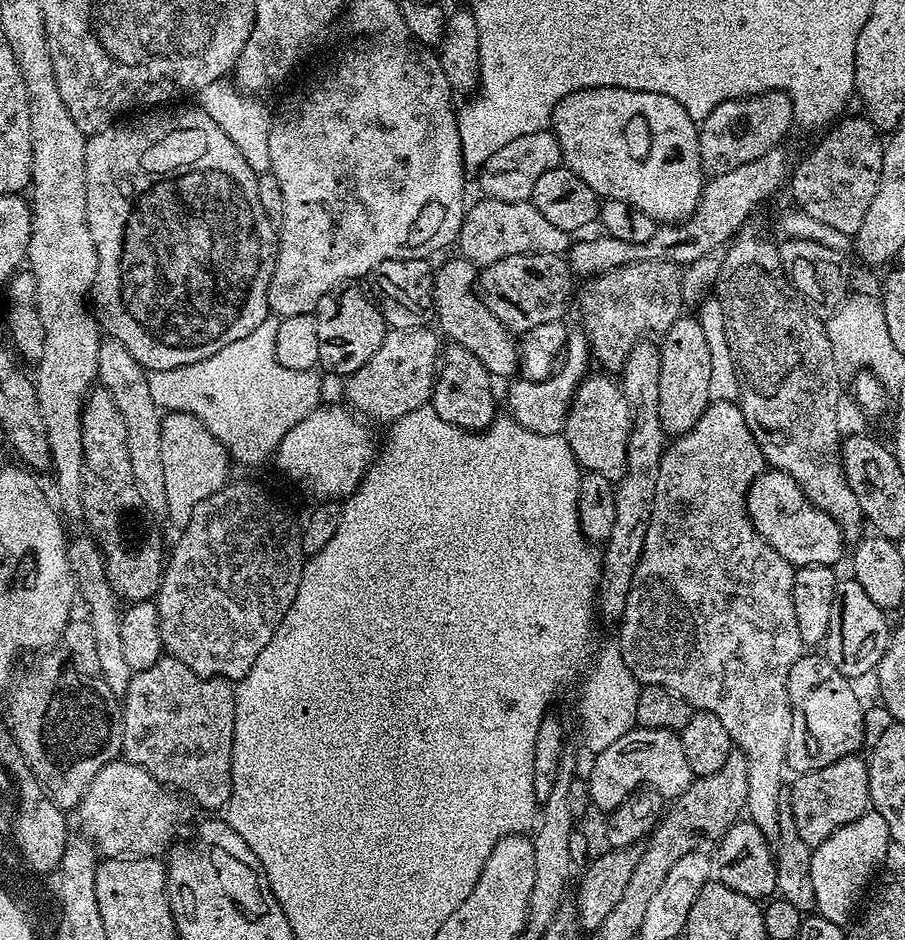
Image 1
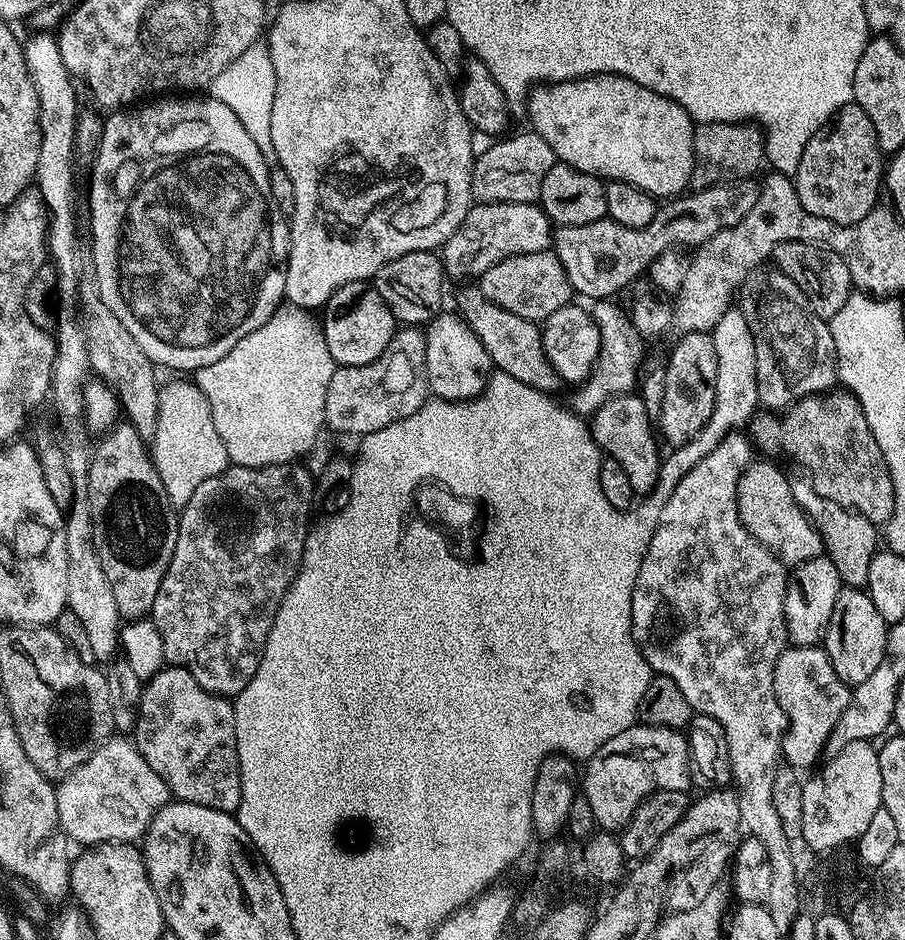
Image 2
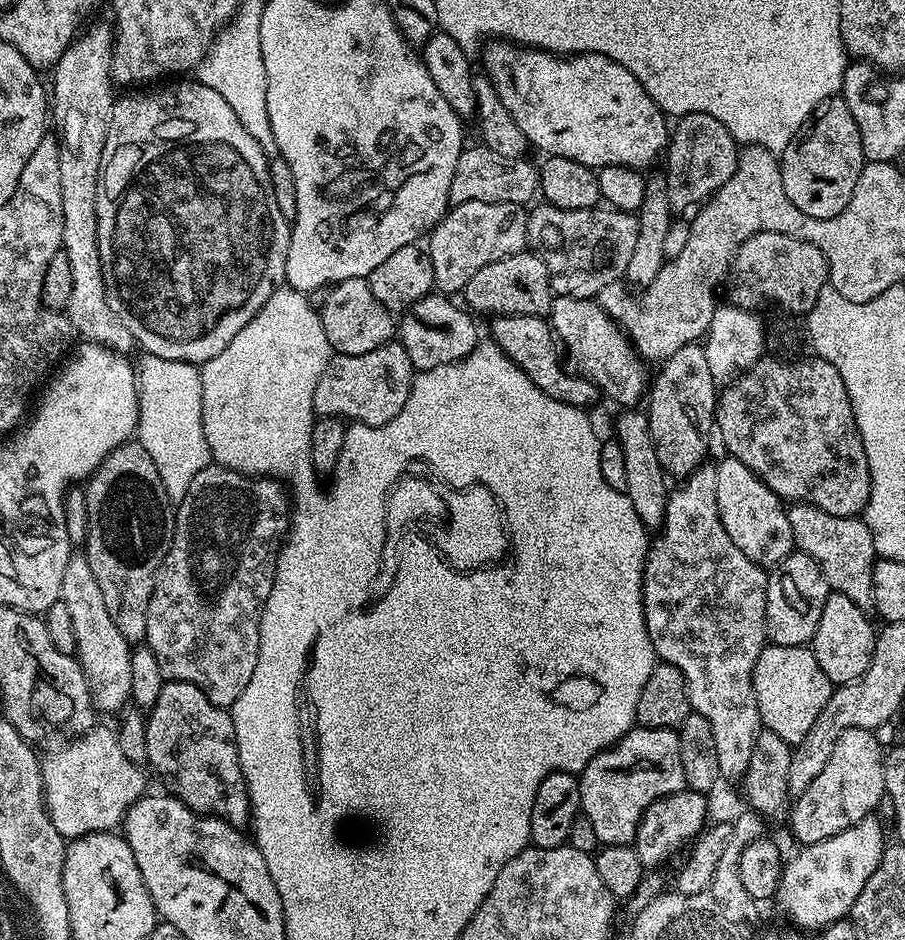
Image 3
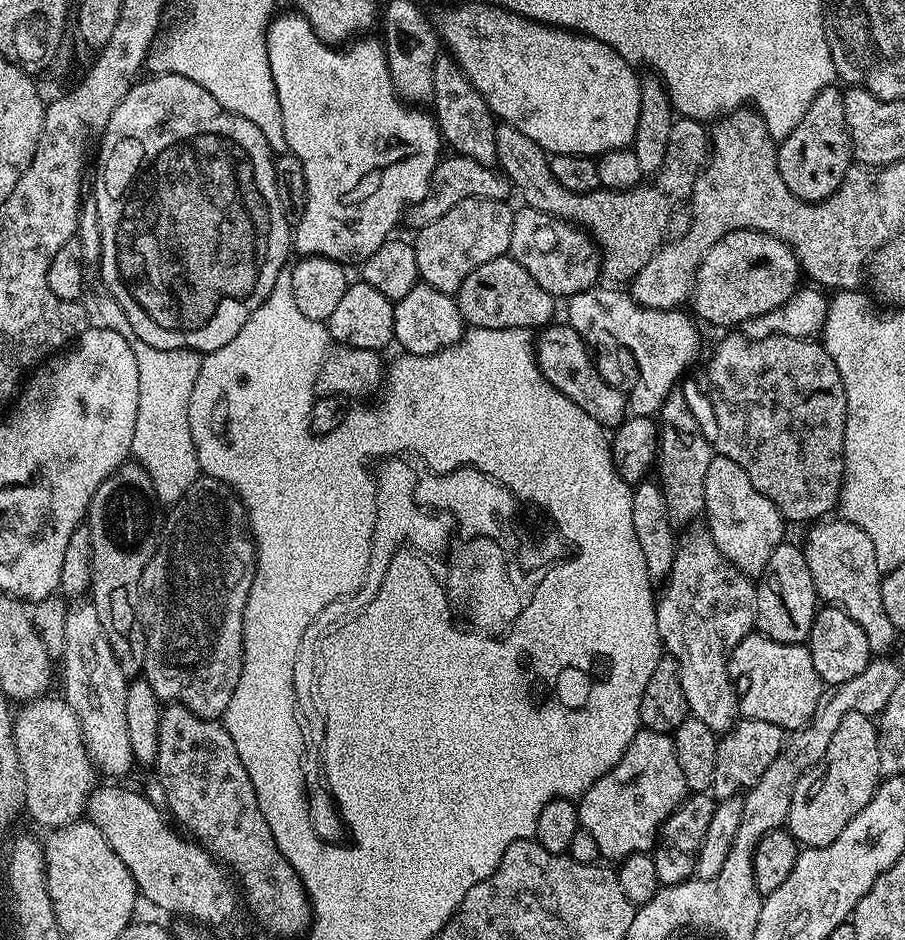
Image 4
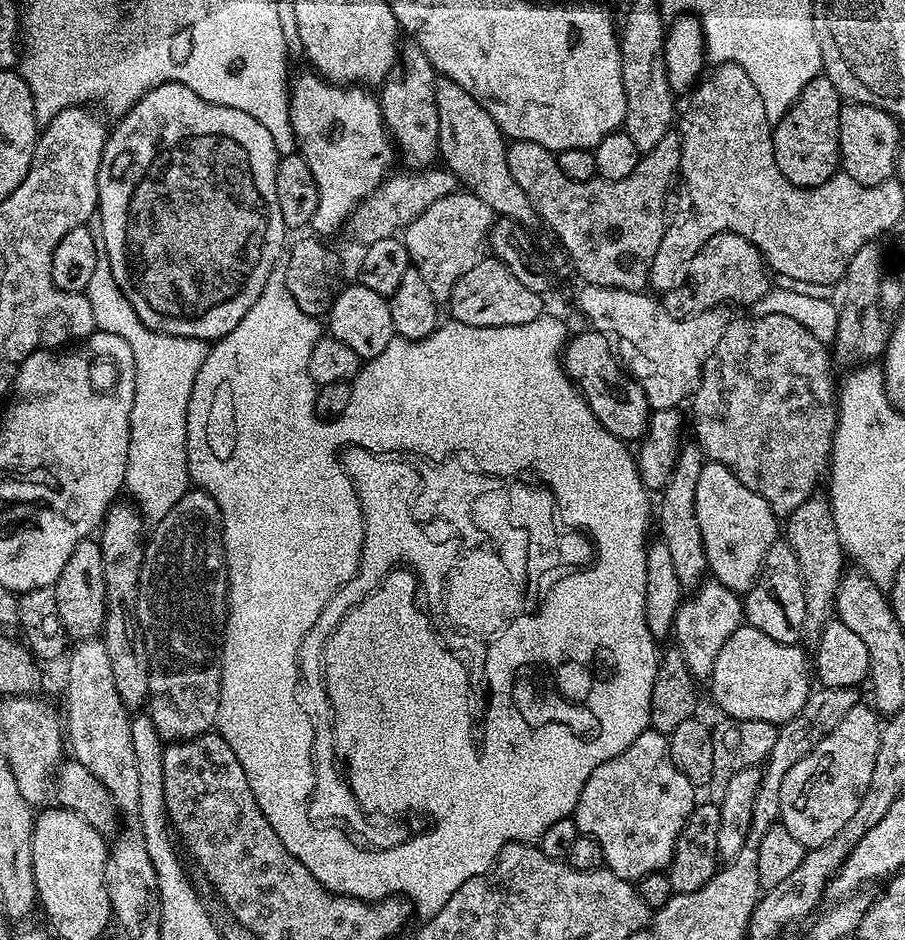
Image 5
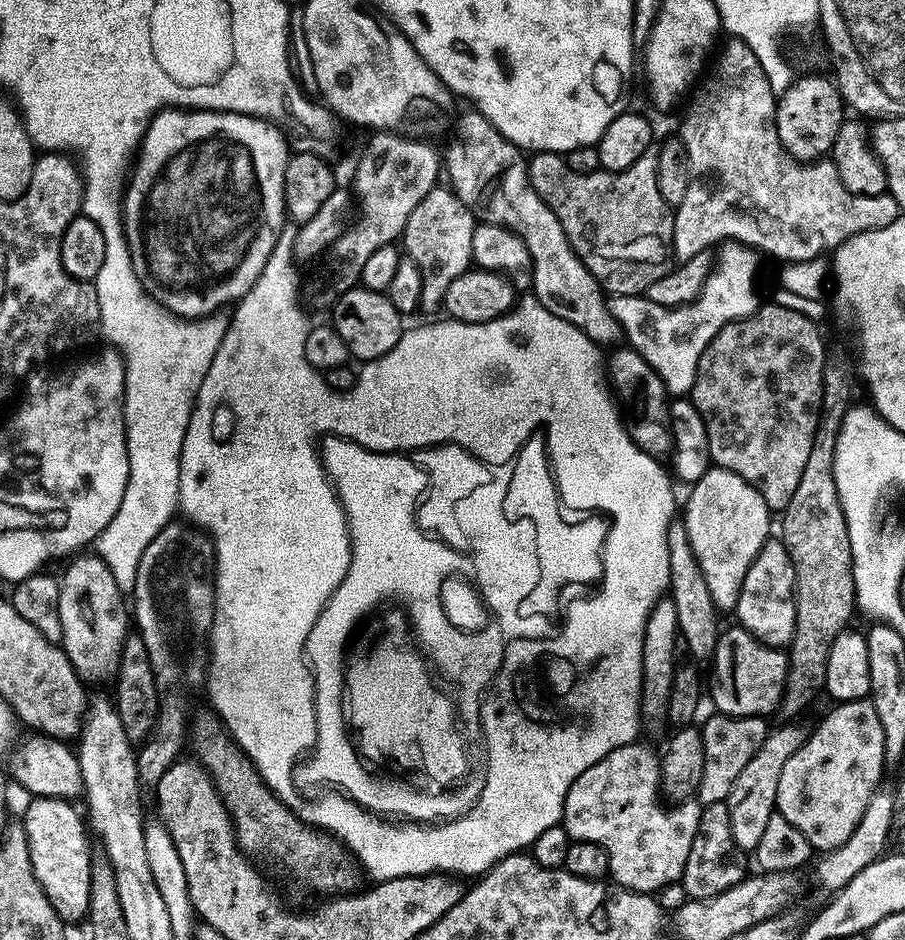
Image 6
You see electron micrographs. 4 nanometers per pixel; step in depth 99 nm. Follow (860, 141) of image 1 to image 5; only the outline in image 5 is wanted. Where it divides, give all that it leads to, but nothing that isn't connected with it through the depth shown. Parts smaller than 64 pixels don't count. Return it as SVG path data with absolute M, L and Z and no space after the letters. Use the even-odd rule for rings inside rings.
M821 74L805 86L788 113L781 120L775 121L772 130L774 162L778 162L778 170L782 170L782 174L794 182L794 186L817 188L840 168L838 122L841 103L842 98L834 82Z

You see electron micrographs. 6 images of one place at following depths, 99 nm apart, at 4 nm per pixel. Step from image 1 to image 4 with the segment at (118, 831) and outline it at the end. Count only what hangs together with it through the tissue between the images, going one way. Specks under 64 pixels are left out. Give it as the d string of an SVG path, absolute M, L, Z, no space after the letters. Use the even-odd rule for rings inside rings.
M52 699L33 700L14 716L14 738L26 790L24 807L33 822L47 830L75 824L85 815L98 777L98 769L84 744L80 719L67 700Z

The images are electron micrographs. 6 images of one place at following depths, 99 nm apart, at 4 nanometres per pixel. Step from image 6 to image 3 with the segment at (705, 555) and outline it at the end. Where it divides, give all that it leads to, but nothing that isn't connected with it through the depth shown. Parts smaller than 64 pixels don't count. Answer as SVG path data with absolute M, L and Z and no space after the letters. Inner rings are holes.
M725 455L716 469L716 501L718 514L726 534L730 534L730 542L746 554L755 564L774 566L782 562L794 551L792 527L788 517L788 508L766 482L762 482L738 458Z

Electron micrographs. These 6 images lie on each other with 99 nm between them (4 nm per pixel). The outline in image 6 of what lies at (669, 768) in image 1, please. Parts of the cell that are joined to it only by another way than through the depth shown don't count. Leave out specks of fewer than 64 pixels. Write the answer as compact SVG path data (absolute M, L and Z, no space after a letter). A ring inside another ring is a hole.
M640 743L610 750L606 758L574 778L566 794L562 823L571 840L594 842L606 850L608 876L615 883L635 892L656 894L668 884L683 881L686 858L704 810L696 798L664 808L660 756L650 745Z

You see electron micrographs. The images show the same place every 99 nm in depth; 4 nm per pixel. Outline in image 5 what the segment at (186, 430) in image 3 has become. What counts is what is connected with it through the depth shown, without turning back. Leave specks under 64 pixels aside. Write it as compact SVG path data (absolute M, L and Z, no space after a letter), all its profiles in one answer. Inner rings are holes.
M97 271L94 278L90 278L90 286L86 289L86 295L90 306L94 310L94 322L97 329L110 334L118 334L118 338L126 338L126 342L130 342L130 350L134 350L134 362L136 363L136 393L134 394L134 406L130 410L130 438L128 439L128 465L126 466L126 474L124 475L124 488L129 492L131 503L140 509L140 515L145 521L158 522L162 518L166 518L166 514L170 514L170 510L174 510L174 506L178 503L186 493L190 490L190 481L188 479L188 439L186 438L186 414L188 413L188 403L190 402L190 394L194 390L194 378L198 378L198 370L202 370L202 362L206 362L208 357L209 341L199 340L198 338L182 338L181 336L167 336L161 332L155 332L145 326L138 318L138 314L134 314L134 306L130 306L130 302L122 294L122 290L117 286L116 280L113 278L111 271Z

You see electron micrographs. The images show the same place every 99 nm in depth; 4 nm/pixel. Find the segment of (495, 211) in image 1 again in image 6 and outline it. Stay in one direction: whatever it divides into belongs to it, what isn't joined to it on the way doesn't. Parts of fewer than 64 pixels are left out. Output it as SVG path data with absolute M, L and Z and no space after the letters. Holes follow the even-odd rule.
M448 186L432 188L430 194L426 194L426 198L422 198L418 206L414 206L414 214L410 214L404 227L402 248L407 259L420 267L422 298L419 311L421 313L436 311L439 313L444 307L446 290L450 290L450 282L454 282L454 278L458 278L473 267L470 246L473 243L477 223L472 211Z

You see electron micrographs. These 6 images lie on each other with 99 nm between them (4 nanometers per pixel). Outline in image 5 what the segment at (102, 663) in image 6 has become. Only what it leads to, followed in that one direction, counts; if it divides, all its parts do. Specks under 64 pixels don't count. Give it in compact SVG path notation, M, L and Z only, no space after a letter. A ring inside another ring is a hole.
M89 538L76 544L53 588L58 618L67 637L74 640L95 639L105 620L105 564L99 541Z

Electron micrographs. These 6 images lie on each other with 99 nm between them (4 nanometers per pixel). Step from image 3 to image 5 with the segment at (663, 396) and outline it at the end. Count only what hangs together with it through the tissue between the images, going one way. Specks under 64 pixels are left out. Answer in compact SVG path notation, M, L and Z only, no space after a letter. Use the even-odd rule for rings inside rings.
M688 443L681 447L674 470L659 493L661 496L660 504L658 500L658 520L660 516L658 536L666 542L666 547L670 550L680 585L685 590L695 590L705 583L709 575L706 550L702 546L702 530L698 530L698 514L694 506L694 494L698 494L698 474L702 474L706 457L701 452L699 444Z

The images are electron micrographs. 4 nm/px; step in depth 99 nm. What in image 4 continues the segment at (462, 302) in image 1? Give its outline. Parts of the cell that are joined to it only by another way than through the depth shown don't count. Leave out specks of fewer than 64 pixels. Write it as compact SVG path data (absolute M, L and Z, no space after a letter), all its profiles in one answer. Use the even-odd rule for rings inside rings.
M553 322L539 329L534 340L534 351L536 365L546 382L566 394L566 398L570 398L574 406L582 406L582 410L590 414L590 418L594 418L594 422L601 424L604 429L619 428L626 419L628 398L600 375L589 345L585 344L584 339L567 322Z

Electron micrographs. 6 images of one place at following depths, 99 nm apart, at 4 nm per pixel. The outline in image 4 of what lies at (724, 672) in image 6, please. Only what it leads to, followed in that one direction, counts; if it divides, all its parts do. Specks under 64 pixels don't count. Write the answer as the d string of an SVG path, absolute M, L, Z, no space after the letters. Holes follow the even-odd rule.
M753 634L738 642L728 660L728 673L736 685L739 715L746 720L774 722L774 726L785 730L808 725L826 687L804 644L783 644L763 634Z

